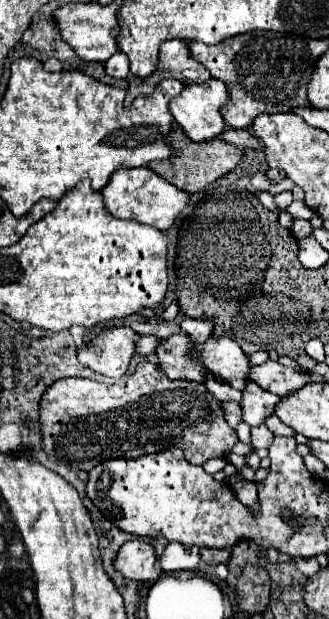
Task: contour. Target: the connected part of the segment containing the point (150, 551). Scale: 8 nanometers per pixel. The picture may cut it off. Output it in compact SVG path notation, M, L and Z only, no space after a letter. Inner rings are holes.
M128 541L118 551L116 569L134 581L158 581L162 577L162 569L158 567L158 557L154 547L148 541Z

